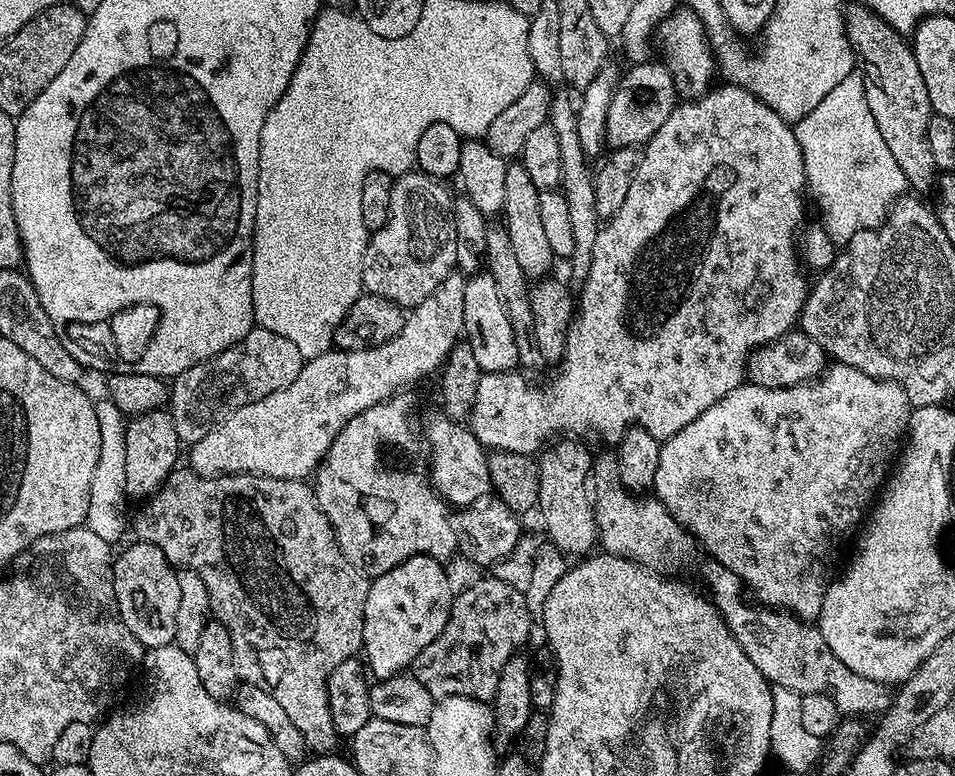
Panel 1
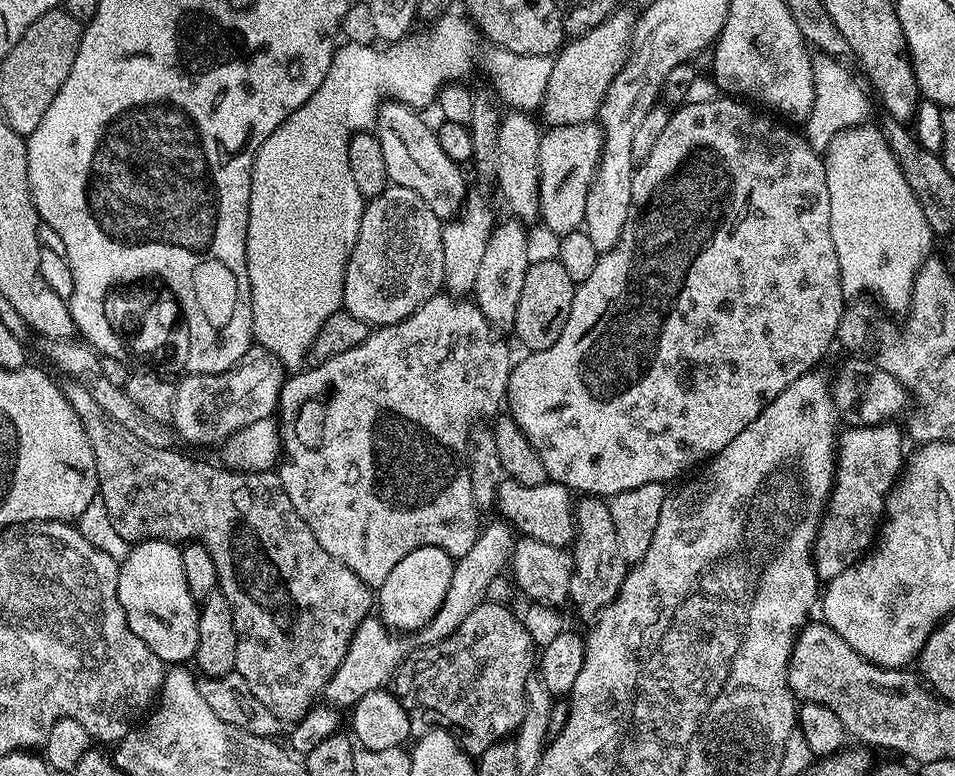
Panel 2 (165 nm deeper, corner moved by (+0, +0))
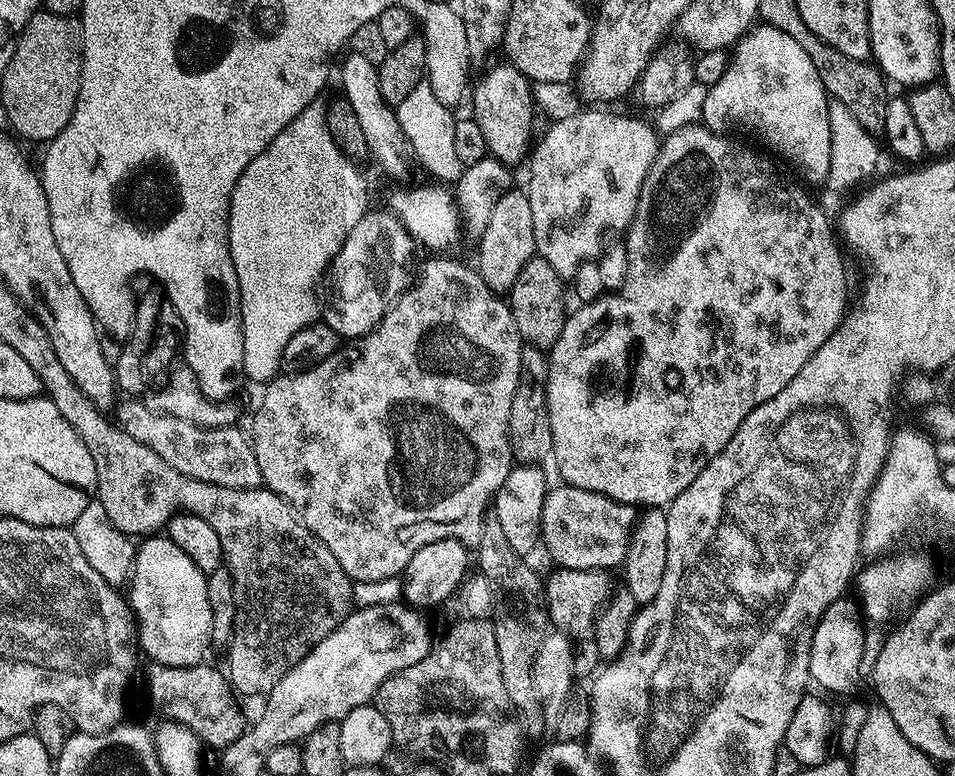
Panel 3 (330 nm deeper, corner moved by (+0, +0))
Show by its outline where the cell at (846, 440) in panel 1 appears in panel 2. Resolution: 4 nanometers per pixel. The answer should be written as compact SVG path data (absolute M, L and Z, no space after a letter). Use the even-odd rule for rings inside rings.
M885 422L874 425L853 426L849 432L841 431L838 436L836 454L836 479L832 486L832 495L828 498L826 511L822 517L822 531L817 535L814 545L814 563L816 574L821 581L833 580L842 570L855 564L861 556L873 547L878 529L884 518L884 503L892 491L906 464L904 452L905 437L895 428L895 423Z

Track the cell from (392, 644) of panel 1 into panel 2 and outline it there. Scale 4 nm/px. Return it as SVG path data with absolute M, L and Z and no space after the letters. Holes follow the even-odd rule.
M418 546L418 550L410 550L410 554L386 574L386 582L378 589L379 619L400 634L419 632L438 614L438 606L442 606L442 598L446 598L446 590L450 590L453 574L454 558L446 554L446 550L438 546Z

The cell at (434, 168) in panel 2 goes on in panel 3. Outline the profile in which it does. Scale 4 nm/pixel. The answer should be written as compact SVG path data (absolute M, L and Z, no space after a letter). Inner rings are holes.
M349 51L346 58L340 64L340 84L344 87L343 99L354 106L354 114L358 114L358 122L366 134L368 151L392 176L400 176L404 172L404 160L400 157L400 144L402 146L402 135L399 122L393 105L385 104L380 98L380 87L378 86L378 68L362 58L362 54L354 54Z

